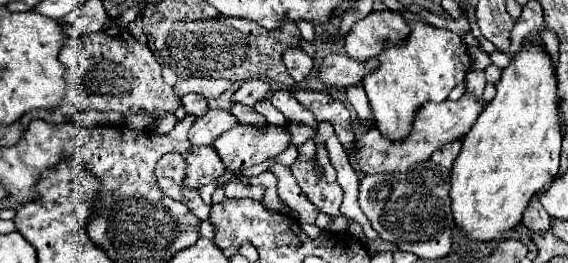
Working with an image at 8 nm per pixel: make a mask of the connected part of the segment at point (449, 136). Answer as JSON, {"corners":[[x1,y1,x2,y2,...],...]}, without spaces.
{"corners":[[466,93,458,101,426,103,426,105,422,105,422,109,418,109,418,113,414,117,414,129,406,135,406,139,390,141,388,137,382,137,382,133,378,133,376,125,370,125,370,127,366,127,366,131,360,137,356,137,354,153,348,153,348,161,360,179,376,175,376,173,394,173,394,171,406,173,406,169,410,165,430,159,430,155,438,147,466,135,480,113,482,113,482,105]]}

